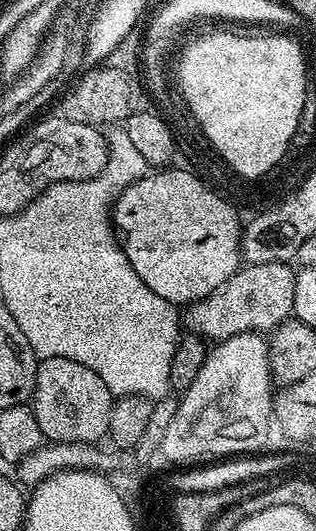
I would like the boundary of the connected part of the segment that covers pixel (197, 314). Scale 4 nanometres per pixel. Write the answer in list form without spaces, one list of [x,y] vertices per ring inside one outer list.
[[[244,263],[238,272],[223,283],[213,294],[188,304],[185,308],[185,324],[192,333],[211,342],[227,340],[242,332],[270,333],[272,328],[288,319],[293,313],[293,286],[296,269],[290,263]]]

